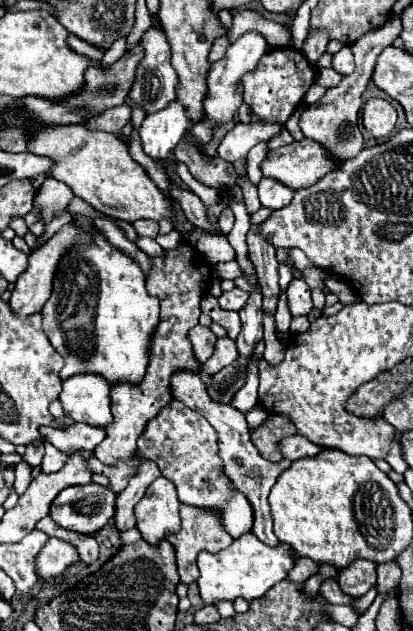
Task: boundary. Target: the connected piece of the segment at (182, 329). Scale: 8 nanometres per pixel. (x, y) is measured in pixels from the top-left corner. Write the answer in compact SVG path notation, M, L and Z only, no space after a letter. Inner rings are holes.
M180 243L174 251L166 251L166 257L152 257L152 261L154 267L146 279L146 287L148 293L160 301L160 327L158 335L154 335L150 367L146 371L146 379L142 379L142 387L130 387L130 383L122 383L122 387L112 387L110 391L114 423L106 429L106 439L94 449L94 455L104 465L116 465L118 461L134 459L138 451L136 441L146 431L148 421L174 401L170 389L170 379L174 373L202 371L202 363L194 355L188 331L198 325L198 317L202 313L200 299L210 281L208 263L202 255L196 255L196 251L192 251L192 247L188 247L186 243Z

